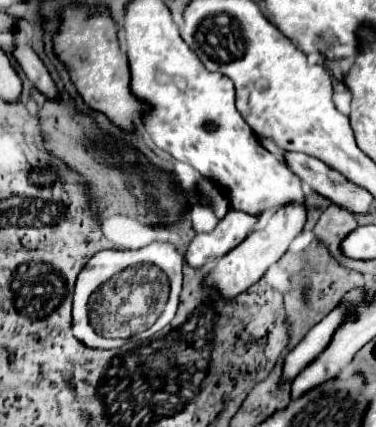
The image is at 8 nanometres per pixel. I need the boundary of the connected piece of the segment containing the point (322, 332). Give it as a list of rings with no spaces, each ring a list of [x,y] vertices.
[[[348,301],[338,303],[320,323],[316,323],[308,335],[292,349],[288,351],[288,355],[284,357],[284,369],[282,369],[282,379],[280,383],[292,383],[294,377],[306,367],[310,365],[310,361],[314,361],[314,357],[318,357],[318,353],[322,353],[322,349],[326,349],[326,345],[332,341],[334,333],[356,315],[356,307]]]

